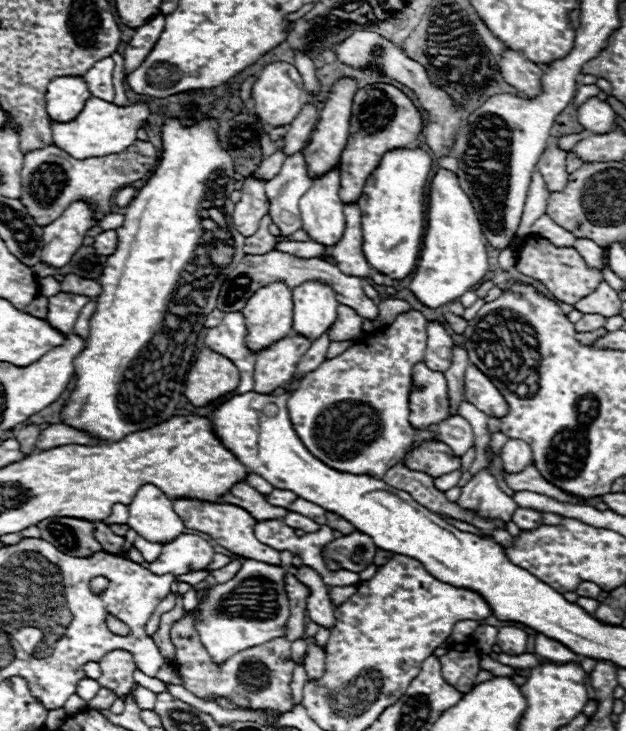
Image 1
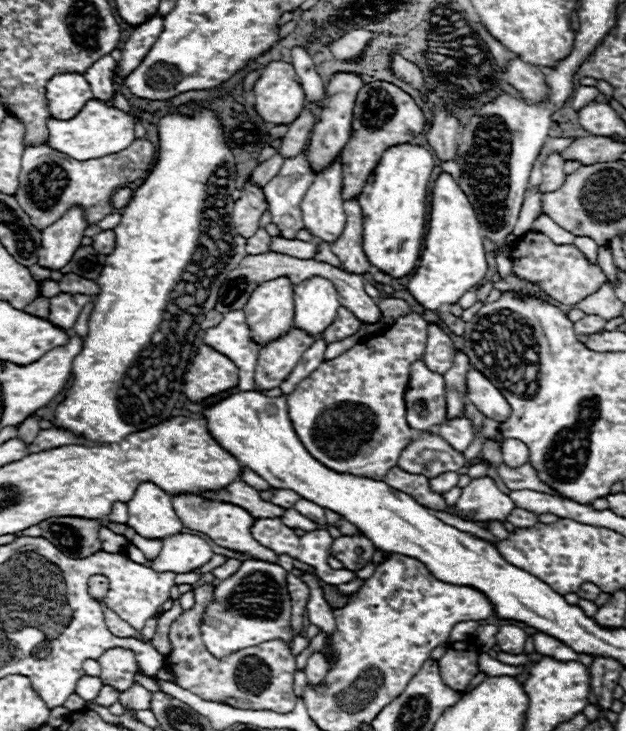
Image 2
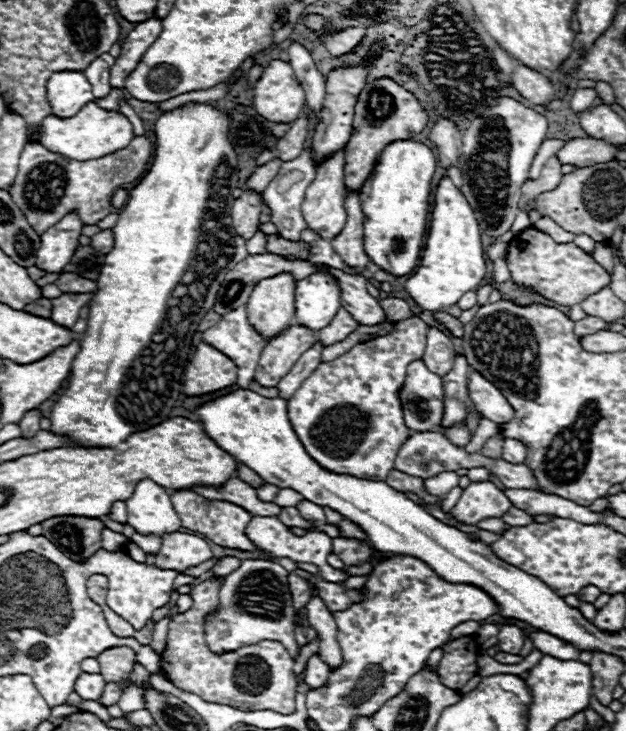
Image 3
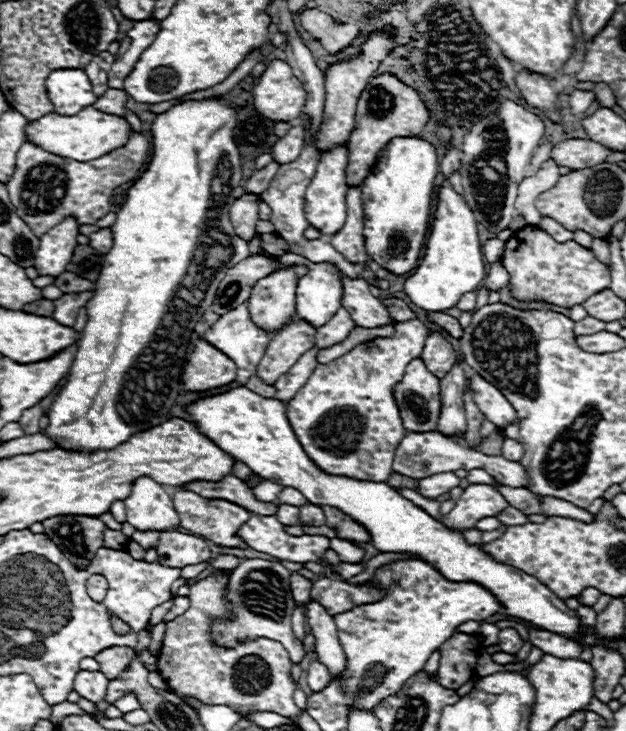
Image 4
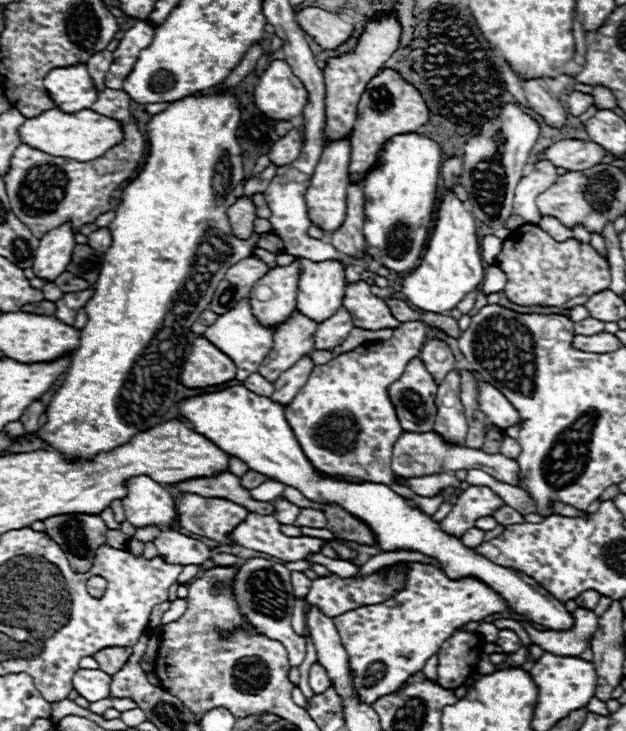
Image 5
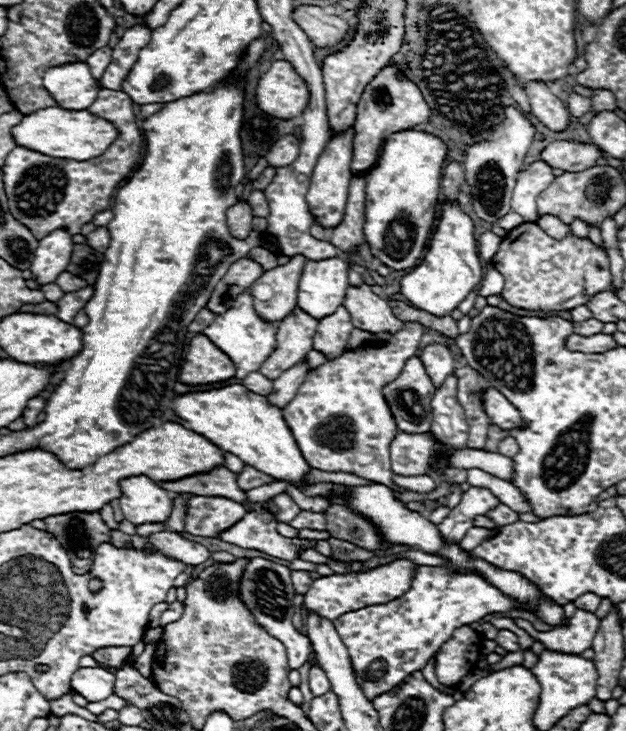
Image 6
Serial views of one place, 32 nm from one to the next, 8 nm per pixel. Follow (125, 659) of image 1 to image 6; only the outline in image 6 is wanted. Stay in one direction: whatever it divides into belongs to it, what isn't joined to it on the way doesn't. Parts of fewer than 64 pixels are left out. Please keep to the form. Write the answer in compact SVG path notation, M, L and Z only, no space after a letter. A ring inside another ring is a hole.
M108 646L108 648L100 648L96 650L92 656L106 668L120 668L128 656L132 654L130 646Z

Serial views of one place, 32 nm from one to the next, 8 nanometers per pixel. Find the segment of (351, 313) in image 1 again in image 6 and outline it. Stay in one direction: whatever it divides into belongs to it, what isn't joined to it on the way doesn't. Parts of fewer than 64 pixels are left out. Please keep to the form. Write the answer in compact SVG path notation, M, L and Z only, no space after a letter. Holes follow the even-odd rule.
M340 306L334 314L320 320L318 330L314 334L314 350L328 354L330 360L340 356L344 352L344 346L346 346L352 330L354 330L354 326L352 326L348 310L344 306Z

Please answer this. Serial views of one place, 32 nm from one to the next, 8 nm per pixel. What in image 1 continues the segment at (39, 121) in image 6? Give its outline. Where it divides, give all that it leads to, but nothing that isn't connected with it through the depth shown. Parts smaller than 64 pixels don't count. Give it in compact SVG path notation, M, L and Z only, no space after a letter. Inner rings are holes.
M90 96L82 114L74 122L52 122L54 144L74 158L90 158L90 156L108 156L118 154L130 148L138 138L136 132L146 126L150 116L148 102L128 102L126 106L116 106L112 102Z

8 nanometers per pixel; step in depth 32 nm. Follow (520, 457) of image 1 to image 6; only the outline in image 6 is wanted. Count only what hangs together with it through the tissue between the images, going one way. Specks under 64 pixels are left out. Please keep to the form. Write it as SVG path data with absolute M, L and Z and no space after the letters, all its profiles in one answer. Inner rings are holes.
M504 438L502 442L500 442L500 446L498 446L498 452L500 454L504 454L504 456L508 456L508 458L512 458L512 456L516 456L518 454L518 442L514 440L514 438Z

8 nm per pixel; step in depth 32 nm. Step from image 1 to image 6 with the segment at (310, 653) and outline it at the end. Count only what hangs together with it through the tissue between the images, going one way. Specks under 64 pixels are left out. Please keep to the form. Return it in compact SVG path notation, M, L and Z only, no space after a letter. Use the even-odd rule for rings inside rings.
M312 666L310 668L310 680L308 680L308 684L310 684L310 690L312 690L314 696L326 694L330 690L330 680L328 680L326 672L320 666Z

